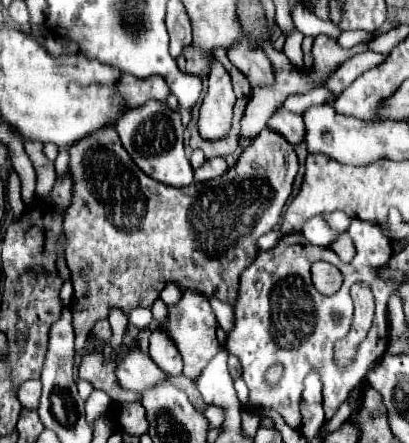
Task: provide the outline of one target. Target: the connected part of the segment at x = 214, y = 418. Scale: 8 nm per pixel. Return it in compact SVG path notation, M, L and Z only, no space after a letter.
M208 405L206 411L204 411L204 417L208 419L208 423L212 427L220 427L224 423L224 411L220 407L216 407L216 405Z

